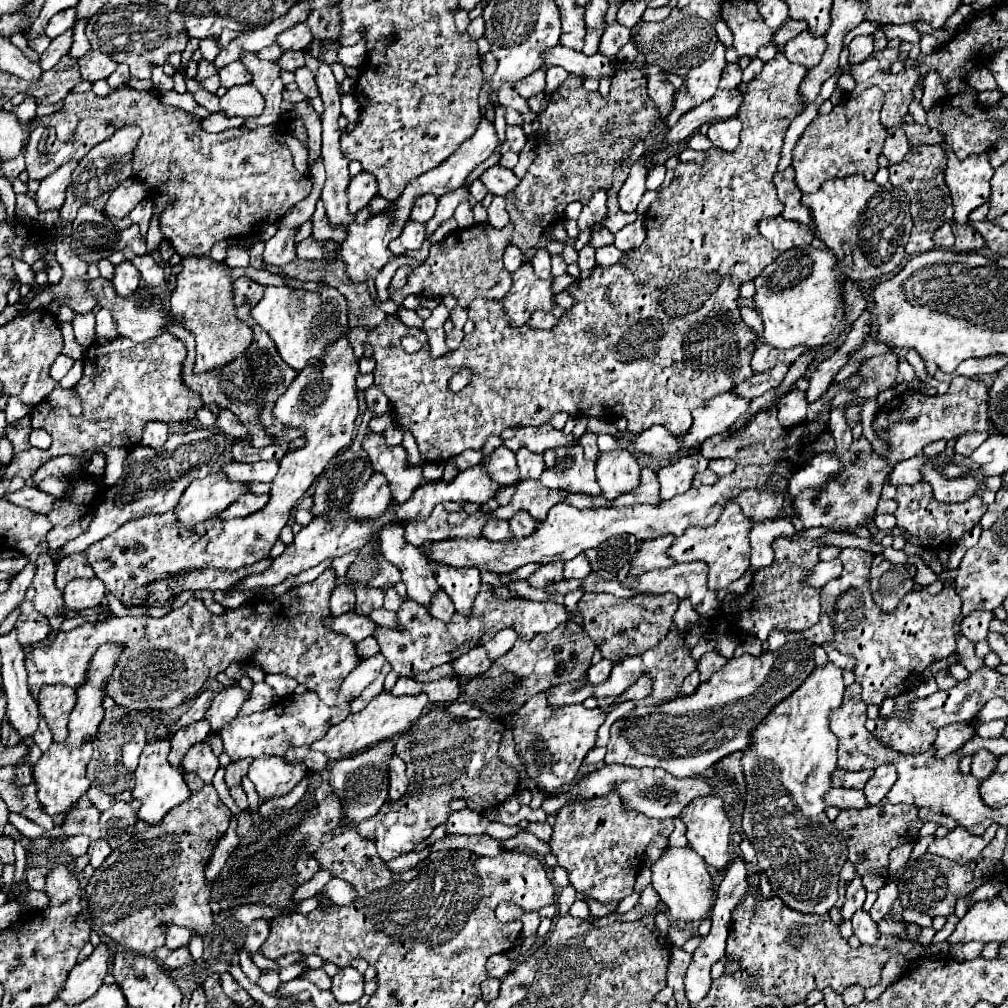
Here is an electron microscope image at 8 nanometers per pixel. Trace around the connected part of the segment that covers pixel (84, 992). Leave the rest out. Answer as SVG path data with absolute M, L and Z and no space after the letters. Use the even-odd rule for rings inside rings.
M100 943L94 949L92 957L88 957L84 963L76 963L62 991L58 993L58 999L62 999L66 1005L76 1005L94 995L104 983L108 971L108 959L110 959L110 949L104 943Z

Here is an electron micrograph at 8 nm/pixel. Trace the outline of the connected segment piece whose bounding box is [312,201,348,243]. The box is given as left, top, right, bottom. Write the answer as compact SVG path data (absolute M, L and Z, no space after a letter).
M318 201L316 213L312 217L312 237L318 239L318 241L332 239L332 241L340 241L342 243L346 239L346 235L348 235L346 227L342 229L342 225L338 225L338 227L330 225L330 221L326 217L326 211L324 211L324 205L322 205L322 201Z

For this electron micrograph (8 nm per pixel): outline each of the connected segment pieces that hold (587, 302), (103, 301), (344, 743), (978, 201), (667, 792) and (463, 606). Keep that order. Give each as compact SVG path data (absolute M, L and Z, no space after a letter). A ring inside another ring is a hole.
M778 53L772 61L764 63L762 73L754 81L742 83L738 87L738 89L742 89L742 93L746 93L746 103L742 103L742 109L738 111L738 119L742 121L742 133L740 133L740 145L738 145L738 149L734 153L724 153L720 149L710 149L710 151L706 151L708 159L706 159L704 165L678 163L678 167L674 169L672 183L666 189L658 191L656 201L646 211L648 237L642 243L642 247L632 249L632 251L624 251L622 259L616 265L612 265L612 267L598 265L592 271L590 277L578 281L578 285L572 283L568 287L568 291L572 293L572 297L574 297L576 303L574 303L572 309L568 309L568 313L560 319L560 323L554 329L542 331L542 329L530 329L528 325L526 327L512 327L510 321L506 319L502 301L498 301L498 299L482 299L482 297L474 299L470 303L470 307L468 307L468 317L476 323L476 329L462 339L462 343L460 343L458 349L452 349L452 351L448 351L448 353L444 353L442 357L436 357L436 359L430 355L428 343L418 353L404 351L402 337L426 337L426 335L418 335L420 333L418 329L406 327L400 321L400 317L386 315L386 319L378 327L374 327L372 331L370 329L362 329L362 327L350 329L348 339L358 362L364 354L364 344L370 343L372 345L372 349L374 349L372 357L376 361L376 369L374 369L376 385L390 399L396 423L400 427L408 429L414 435L414 439L418 443L418 449L420 449L420 455L422 455L422 461L426 461L426 463L442 463L442 461L450 461L452 457L460 455L466 449L480 451L484 447L484 441L490 435L500 435L508 427L526 427L526 425L540 427L540 425L548 423L550 417L554 413L558 413L558 411L564 411L564 413L568 413L572 417L606 417L608 411L610 411L610 417L626 417L630 431L642 433L642 431L650 429L652 425L662 425L662 427L668 429L670 435L682 435L692 425L692 411L694 409L698 409L708 399L712 399L712 397L716 397L720 393L732 391L738 383L742 383L742 381L746 381L746 379L750 379L754 375L752 367L750 367L750 359L754 355L756 333L748 325L744 325L744 321L740 317L740 305L736 303L736 299L740 297L740 285L746 283L746 281L756 279L764 271L764 267L770 265L770 263L774 263L776 257L780 255L780 251L776 251L774 245L770 245L770 241L766 241L758 233L758 221L766 219L766 217L778 217L782 213L782 203L776 197L776 189L774 189L772 177L774 177L778 161L780 161L780 151L782 151L782 145L784 145L784 133L788 131L788 127L794 121L794 117L798 117L804 111L802 101L800 101L800 85L802 85L802 81L804 81L806 75L808 75L806 67L794 65L794 63L790 63L786 59L784 53ZM462 367L474 369L474 377L472 377L472 381L470 381L470 385L466 389L462 389L460 393L452 393L448 389L448 381Z
M98 277L90 283L90 293L94 293L98 297L100 307L108 307L114 313L114 319L118 323L118 333L132 341L154 339L158 335L166 333L166 325L182 325L182 317L166 313L162 299L156 297L152 291L148 291L148 287L140 287L134 293L134 297L118 297L118 293L112 287L112 281L104 281L102 277Z
M380 693L362 711L348 715L342 723L330 727L322 739L314 741L312 749L322 751L328 757L328 761L338 761L338 759L350 757L350 755L360 753L384 739L390 739L394 735L402 735L404 731L408 731L416 723L416 719L422 715L426 705L428 705L428 697L424 693L416 695L416 697L412 697L412 695L394 697L390 693Z
M950 147L946 149L948 149L946 185L954 201L954 221L958 225L964 225L968 223L970 211L990 201L990 179L994 175L994 169L986 153L958 159Z
M604 765L602 769L580 779L576 785L580 789L578 795L584 799L602 797L610 791L618 791L622 795L622 799L626 801L628 809L640 811L646 817L654 817L654 819L676 817L692 799L712 793L712 785L704 777L678 779L662 769L646 769L646 767L644 769L630 769L630 767L622 767L622 765Z
M438 565L436 571L438 585L446 591L446 595L454 601L456 611L464 617L470 617L474 599L480 591L480 571L478 569L446 569Z

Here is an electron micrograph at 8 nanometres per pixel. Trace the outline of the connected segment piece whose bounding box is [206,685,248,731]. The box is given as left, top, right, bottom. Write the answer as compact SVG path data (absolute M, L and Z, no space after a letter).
M230 687L230 689L222 689L212 705L210 705L210 711L206 711L206 719L210 721L212 729L218 731L222 729L224 725L228 725L232 719L236 719L242 703L246 701L248 693L242 689L242 687Z

